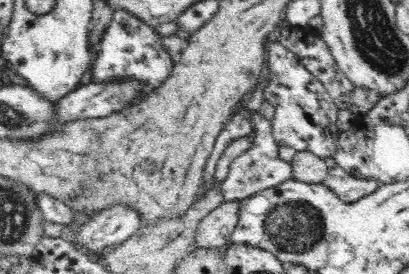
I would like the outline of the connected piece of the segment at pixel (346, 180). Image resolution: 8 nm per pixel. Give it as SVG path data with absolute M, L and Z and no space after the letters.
M341 167L328 169L327 178L322 182L325 188L331 190L342 202L353 204L361 198L373 194L381 183L371 179L358 179L347 174Z

